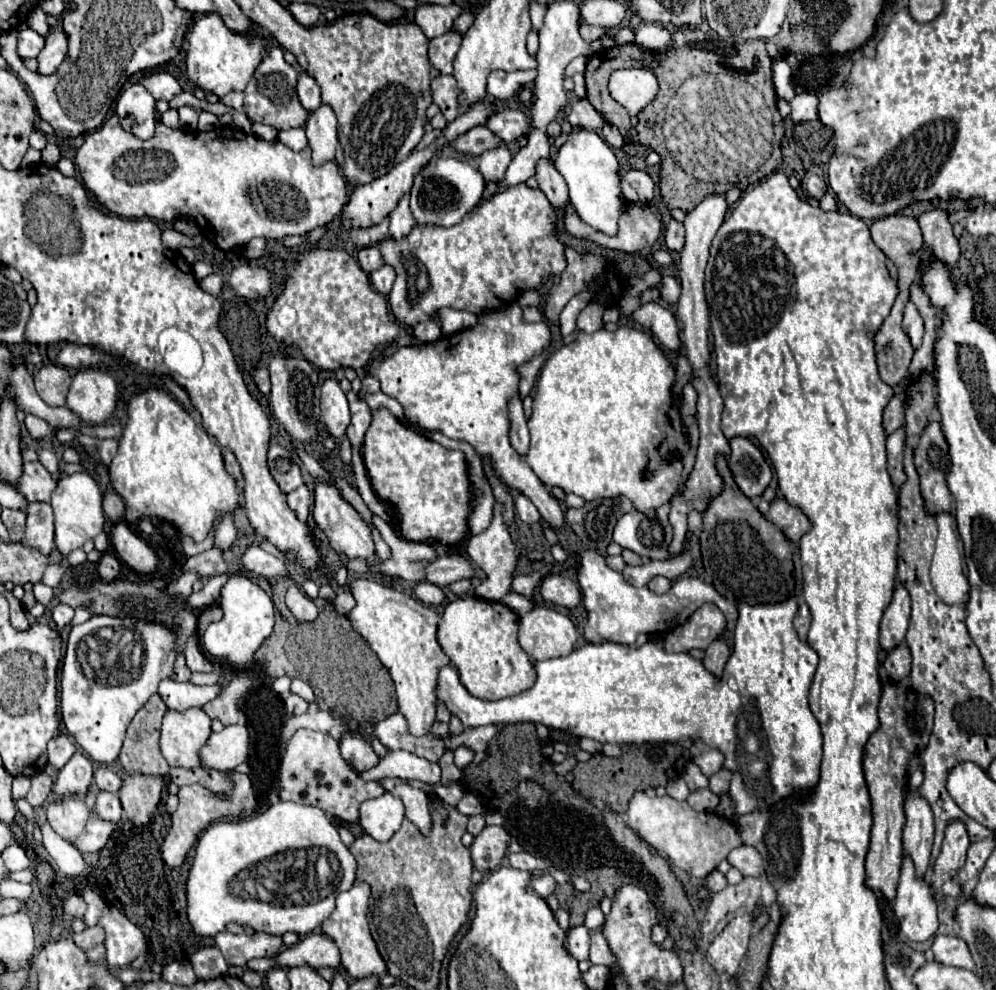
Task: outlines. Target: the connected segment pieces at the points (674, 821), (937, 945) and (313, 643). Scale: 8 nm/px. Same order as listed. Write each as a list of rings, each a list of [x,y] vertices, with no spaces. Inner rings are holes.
[[[635,792],[625,818],[627,826],[633,828],[645,842],[655,846],[659,852],[665,852],[675,866],[693,874],[695,878],[705,878],[733,848],[743,844],[735,824],[723,820],[723,816],[715,816],[715,812],[697,812],[687,802],[673,800],[671,796],[649,796],[647,792]]]
[[[935,936],[931,952],[933,952],[933,960],[937,964],[951,964],[951,966],[957,966],[957,968],[975,970],[975,964],[971,960],[969,948],[967,948],[963,938]]]
[[[315,598],[315,604],[319,608],[319,616],[315,622],[277,620],[273,634],[261,644],[253,662],[265,666],[265,672],[269,676],[283,676],[285,674],[289,678],[307,680],[313,686],[313,690],[317,692],[319,700],[323,700],[325,704],[335,704],[329,708],[347,716],[347,718],[353,718],[357,722],[371,720],[371,724],[375,724],[375,720],[385,720],[387,716],[397,714],[399,704],[395,700],[395,684],[393,684],[387,668],[383,668],[383,664],[375,656],[375,652],[371,652],[371,646],[353,630],[347,616],[337,614],[337,610],[331,602],[327,602],[323,598]]]

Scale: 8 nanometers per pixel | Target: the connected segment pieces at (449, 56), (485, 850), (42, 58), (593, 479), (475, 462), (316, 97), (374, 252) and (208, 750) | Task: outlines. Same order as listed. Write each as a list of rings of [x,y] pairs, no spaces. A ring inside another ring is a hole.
[[[457,30],[445,32],[435,40],[429,40],[429,60],[441,74],[453,72],[453,60],[461,44],[461,34]]]
[[[485,826],[483,832],[475,836],[469,848],[473,858],[473,868],[479,872],[499,868],[507,854],[509,842],[511,836],[507,836],[507,830],[503,826]]]
[[[51,30],[45,42],[45,48],[37,56],[39,62],[39,74],[53,74],[59,64],[67,56],[67,34],[63,30]]]
[[[617,326],[615,332],[609,332],[605,328],[587,334],[587,332],[579,332],[577,340],[571,344],[561,346],[557,352],[553,352],[545,366],[541,368],[541,374],[537,378],[537,388],[535,388],[535,398],[533,398],[533,406],[531,406],[531,418],[527,422],[529,432],[531,432],[531,448],[527,454],[523,454],[523,460],[531,466],[531,470],[539,476],[539,480],[553,488],[559,486],[565,492],[573,492],[585,500],[595,500],[595,498],[615,498],[615,496],[627,496],[635,510],[639,512],[647,512],[647,510],[655,510],[661,508],[663,504],[667,504],[671,500],[671,496],[677,492],[679,488],[679,480],[683,474],[683,462],[681,458],[689,452],[691,442],[689,442],[689,432],[687,426],[681,418],[681,412],[675,404],[675,394],[673,394],[673,384],[677,380],[677,372],[673,362],[667,358],[667,354],[655,344],[655,340],[643,332],[641,328],[635,326]]]
[[[419,428],[419,430],[427,438],[439,442],[445,448],[465,452],[467,462],[469,462],[469,478],[473,482],[473,494],[475,494],[475,498],[473,498],[473,512],[469,516],[469,528],[471,528],[471,534],[485,532],[491,526],[491,522],[493,522],[493,504],[495,504],[495,498],[491,494],[491,486],[487,484],[487,478],[485,478],[479,454],[475,452],[475,448],[471,444],[467,444],[463,440],[451,440],[447,436],[443,436],[441,432],[431,432],[431,430],[425,430],[425,428]]]
[[[301,74],[297,81],[297,96],[299,102],[303,104],[303,108],[307,112],[315,112],[315,108],[321,106],[321,92],[319,92],[319,86],[317,82],[307,76],[307,74]]]
[[[369,246],[369,248],[361,248],[359,254],[357,254],[357,260],[359,260],[359,266],[371,274],[375,270],[379,270],[383,266],[383,256],[379,252],[377,246]]]
[[[243,724],[225,726],[223,732],[211,734],[201,748],[201,762],[213,770],[233,770],[249,756],[249,732]]]

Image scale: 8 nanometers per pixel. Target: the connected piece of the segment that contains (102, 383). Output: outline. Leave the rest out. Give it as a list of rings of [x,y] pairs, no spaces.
[[[87,368],[73,376],[73,382],[71,382],[69,394],[67,394],[67,408],[71,412],[75,412],[81,418],[81,422],[101,424],[101,422],[109,420],[111,414],[115,412],[115,404],[117,404],[117,384],[115,384],[113,376],[109,376],[107,372],[103,372],[99,368]]]

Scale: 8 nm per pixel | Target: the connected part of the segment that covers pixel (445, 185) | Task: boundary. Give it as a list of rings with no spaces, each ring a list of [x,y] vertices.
[[[437,154],[415,174],[409,192],[411,214],[415,216],[415,224],[423,226],[439,224],[443,228],[449,228],[459,224],[463,216],[469,216],[481,204],[483,192],[485,192],[485,180],[475,166],[471,166],[461,158],[443,158],[441,154]]]

